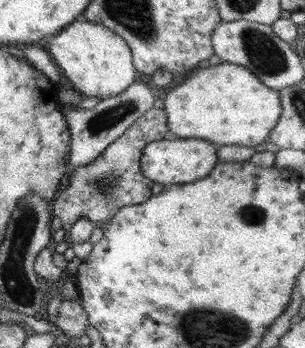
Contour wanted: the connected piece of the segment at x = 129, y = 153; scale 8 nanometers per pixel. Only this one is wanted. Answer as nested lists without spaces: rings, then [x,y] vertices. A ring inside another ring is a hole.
[[[152,106],[92,163],[71,167],[69,186],[50,204],[52,217],[58,217],[62,228],[69,231],[79,219],[86,218],[92,223],[107,225],[121,207],[144,203],[150,197],[150,188],[154,183],[142,175],[140,158],[148,142],[172,137],[166,135],[166,125],[167,113]]]

